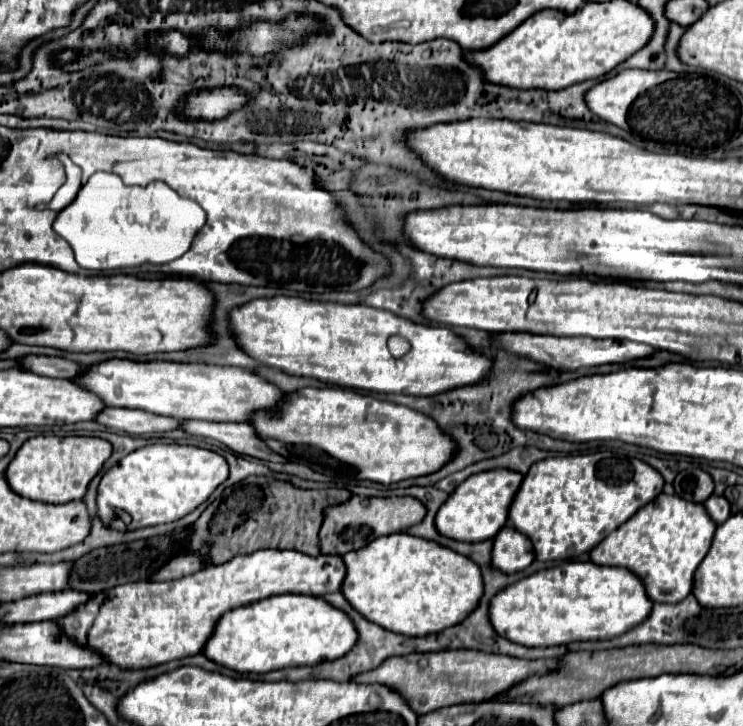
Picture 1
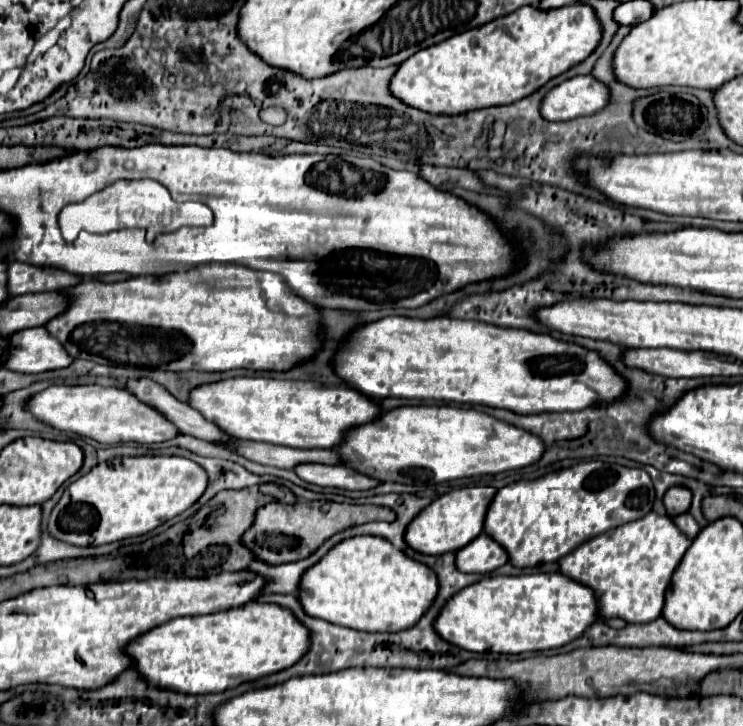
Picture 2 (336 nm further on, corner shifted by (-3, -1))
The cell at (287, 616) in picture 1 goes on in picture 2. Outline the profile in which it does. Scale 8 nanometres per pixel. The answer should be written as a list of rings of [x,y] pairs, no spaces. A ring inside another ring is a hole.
[[[250,602],[248,606],[238,606],[230,610],[222,610],[216,614],[206,616],[188,616],[188,618],[176,618],[168,624],[160,624],[152,628],[152,632],[146,632],[144,636],[136,638],[128,648],[128,656],[134,660],[134,668],[158,688],[168,688],[174,692],[184,694],[212,694],[222,692],[226,688],[236,688],[242,682],[258,680],[264,676],[270,676],[274,672],[286,670],[304,652],[308,652],[308,628],[292,616],[286,608],[280,608],[278,604],[262,604],[262,602]]]

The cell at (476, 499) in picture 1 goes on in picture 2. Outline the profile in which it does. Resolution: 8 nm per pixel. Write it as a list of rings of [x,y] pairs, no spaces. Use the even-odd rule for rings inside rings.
[[[470,486],[470,488],[452,490],[436,498],[408,526],[406,542],[422,554],[438,556],[446,552],[458,552],[460,548],[464,548],[464,544],[472,542],[484,530],[484,518],[486,518],[488,506],[492,504],[496,492],[498,490],[492,486]]]

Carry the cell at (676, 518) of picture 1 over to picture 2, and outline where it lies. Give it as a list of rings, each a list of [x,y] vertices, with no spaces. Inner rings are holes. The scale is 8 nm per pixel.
[[[654,510],[648,512],[648,516],[632,522],[632,524],[622,524],[620,528],[612,528],[612,532],[604,532],[588,542],[584,542],[576,552],[564,556],[560,560],[560,572],[566,574],[568,578],[590,586],[596,592],[596,600],[600,606],[600,616],[602,618],[622,618],[626,622],[650,622],[662,616],[664,608],[664,594],[666,588],[672,580],[674,570],[682,562],[686,550],[690,548],[692,540],[672,524],[670,516],[660,516]]]

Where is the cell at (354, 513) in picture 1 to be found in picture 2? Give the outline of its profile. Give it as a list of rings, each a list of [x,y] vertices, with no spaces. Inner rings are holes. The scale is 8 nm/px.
[[[272,502],[262,506],[256,512],[254,526],[244,534],[242,542],[258,556],[258,560],[264,560],[268,564],[284,564],[284,562],[296,562],[302,558],[308,558],[312,552],[316,552],[328,538],[334,534],[360,526],[366,522],[392,522],[396,520],[396,512],[386,506],[374,506],[374,504],[338,504],[338,502],[310,502],[310,504],[280,504]]]

